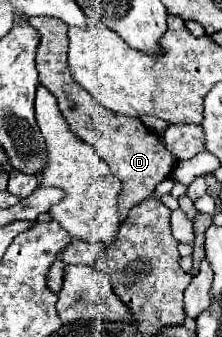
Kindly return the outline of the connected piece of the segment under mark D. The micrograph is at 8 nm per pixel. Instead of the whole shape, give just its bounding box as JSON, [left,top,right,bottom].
[29,18,177,216]

